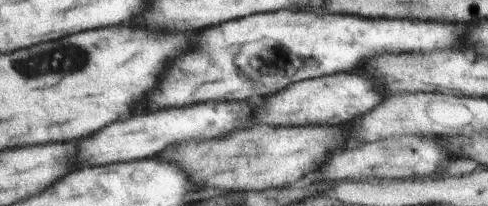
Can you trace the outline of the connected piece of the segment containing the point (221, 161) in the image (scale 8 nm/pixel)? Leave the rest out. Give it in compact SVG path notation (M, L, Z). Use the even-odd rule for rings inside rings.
M254 126L236 130L216 140L194 140L186 144L172 144L156 160L176 162L196 180L200 188L214 190L266 190L278 188L296 180L302 180L306 174L316 170L326 156L344 144L344 128L332 126L306 126L306 128L270 128Z

